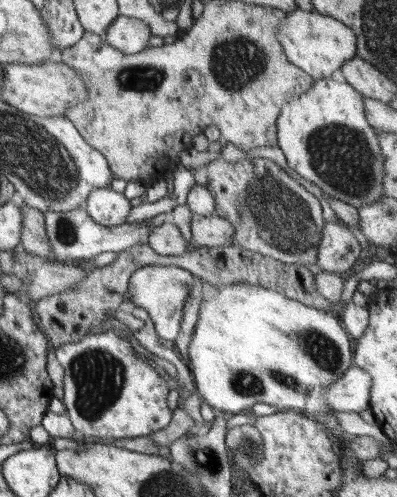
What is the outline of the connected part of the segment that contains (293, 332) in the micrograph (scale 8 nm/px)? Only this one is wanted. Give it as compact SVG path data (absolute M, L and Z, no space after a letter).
M205 281L203 282L203 300L199 307L199 319L189 346L189 358L191 360L191 365L188 364L187 366L189 370L191 370L191 376L195 382L197 394L202 401L206 402L212 408L237 414L249 411L253 405L257 403L263 403L275 406L280 411L291 411L303 416L305 415L306 418L325 427L329 438L331 438L333 444L335 444L335 450L336 447L339 447L339 443L341 443L341 439L343 439L343 434L346 434L341 426L339 426L337 418L331 414L334 409L327 404L327 399L319 394L321 390L326 388L326 386L330 386L332 382L335 382L338 378L342 378L347 372L347 369L354 364L354 351L351 350L351 342L349 342L348 332L344 329L344 326L341 326L339 323L339 317L336 314L327 313L313 306L305 306L302 302L287 298L284 294L279 294L275 290L269 290L262 286L245 284L244 282L212 286Z

